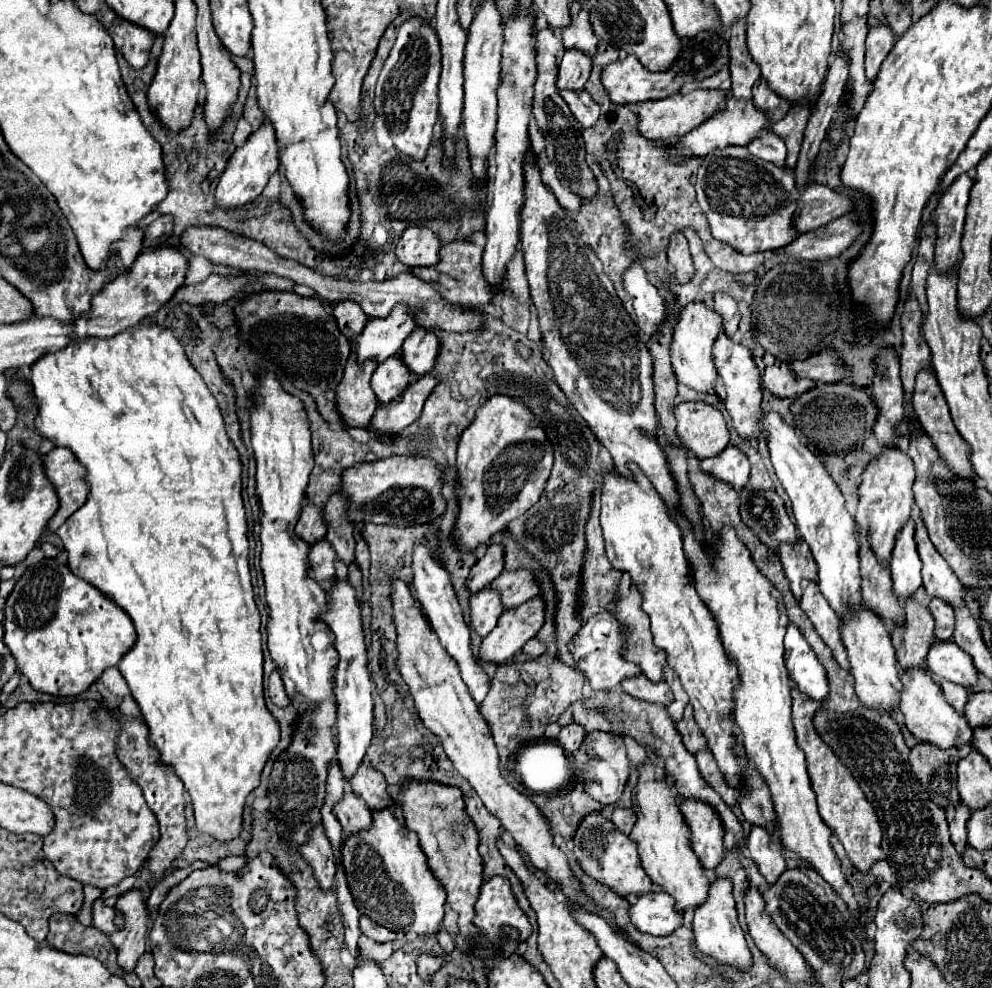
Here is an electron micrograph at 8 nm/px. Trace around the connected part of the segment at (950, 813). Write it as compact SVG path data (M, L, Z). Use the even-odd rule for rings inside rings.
M949 805L947 807L947 823L949 823L949 833L951 833L951 841L957 849L959 855L963 855L967 843L967 821L969 821L971 809L965 805Z

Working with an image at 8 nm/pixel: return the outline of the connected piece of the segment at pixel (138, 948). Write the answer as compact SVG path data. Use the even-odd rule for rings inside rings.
M129 889L123 895L117 897L115 909L123 913L125 927L119 933L109 935L113 939L113 945L119 951L117 963L133 971L137 959L145 951L145 935L147 935L147 923L151 919L151 911L147 907L147 895L141 889Z

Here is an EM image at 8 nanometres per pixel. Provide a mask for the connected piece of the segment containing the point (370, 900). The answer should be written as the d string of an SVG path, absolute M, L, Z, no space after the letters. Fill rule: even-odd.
M373 811L373 827L369 831L345 837L343 863L349 879L349 889L363 915L371 917L375 923L395 933L403 931L403 933L415 933L419 937L429 937L441 929L445 917L447 893L437 883L437 879L433 879L425 855L419 847L417 835L413 835L413 831L409 831L401 821L397 821L391 811Z

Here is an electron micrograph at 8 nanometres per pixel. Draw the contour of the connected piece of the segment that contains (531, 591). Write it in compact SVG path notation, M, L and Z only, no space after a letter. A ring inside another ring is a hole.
M519 569L519 571L503 571L491 587L501 595L503 609L513 609L527 599L533 599L533 595L539 595L539 585L531 571Z

